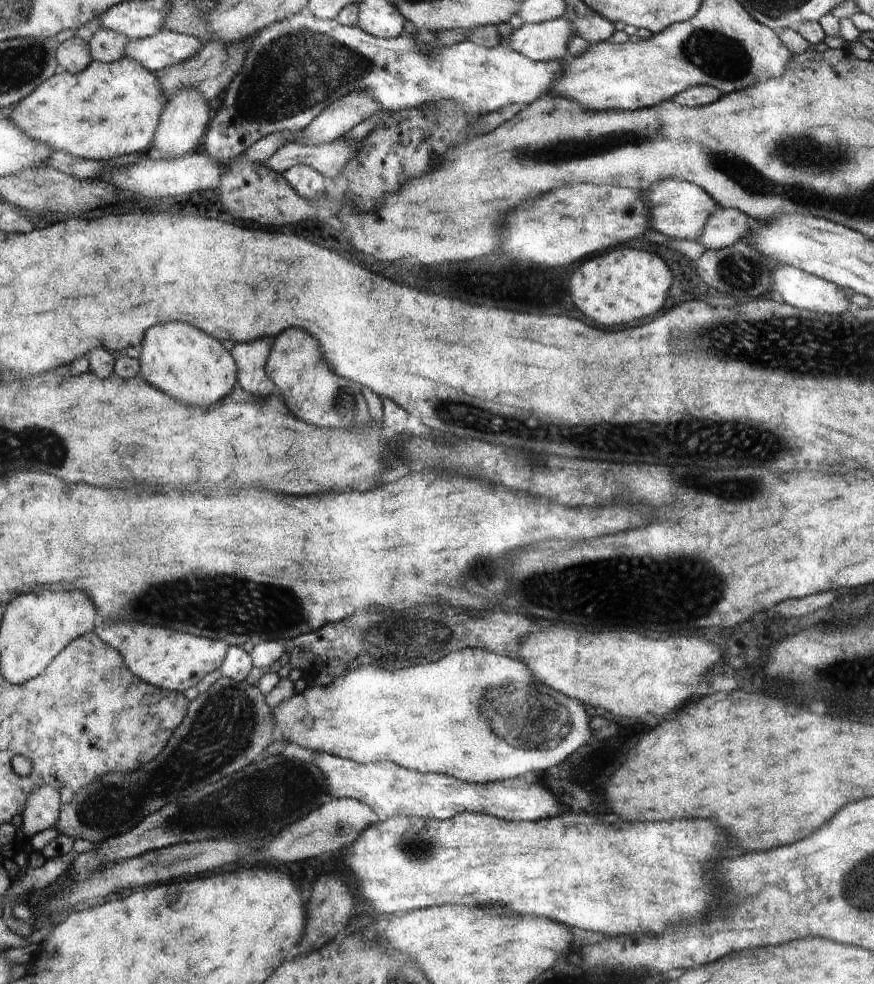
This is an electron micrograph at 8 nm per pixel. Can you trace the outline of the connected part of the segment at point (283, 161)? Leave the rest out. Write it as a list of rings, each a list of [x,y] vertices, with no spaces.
[[[287,142],[264,162],[268,168],[283,174],[291,166],[304,164],[310,166],[326,176],[334,178],[340,173],[342,166],[355,156],[357,144],[346,146],[340,142],[332,144],[302,145],[301,143]]]

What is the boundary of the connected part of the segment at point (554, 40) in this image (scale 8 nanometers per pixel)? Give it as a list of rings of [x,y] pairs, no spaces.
[[[560,17],[542,23],[524,23],[513,29],[508,46],[518,54],[536,61],[561,60],[568,55],[568,42],[576,36],[568,18]]]

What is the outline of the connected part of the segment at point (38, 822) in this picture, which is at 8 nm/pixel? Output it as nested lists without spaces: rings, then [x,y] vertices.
[[[53,785],[36,788],[36,794],[31,796],[23,816],[22,827],[28,839],[44,830],[57,829],[63,804],[60,790]]]

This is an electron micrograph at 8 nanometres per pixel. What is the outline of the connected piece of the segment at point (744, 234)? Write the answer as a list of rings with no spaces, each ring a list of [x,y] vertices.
[[[720,207],[708,218],[697,242],[707,250],[730,248],[750,236],[752,225],[751,219],[740,210]]]

